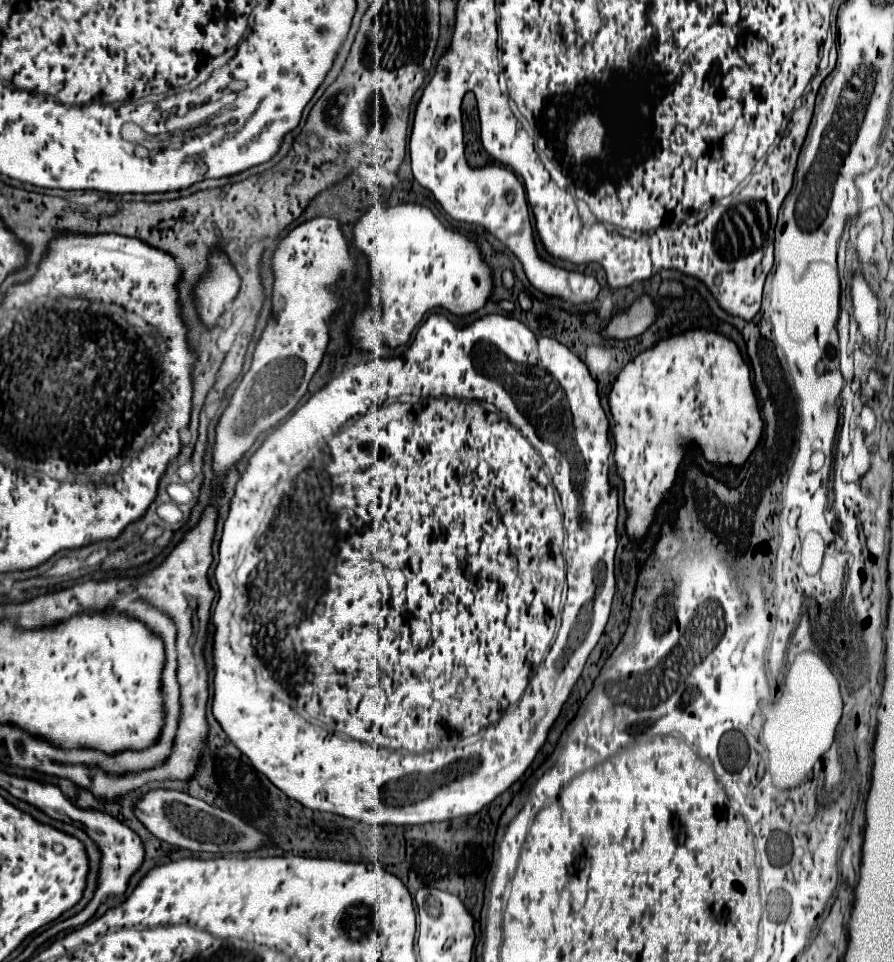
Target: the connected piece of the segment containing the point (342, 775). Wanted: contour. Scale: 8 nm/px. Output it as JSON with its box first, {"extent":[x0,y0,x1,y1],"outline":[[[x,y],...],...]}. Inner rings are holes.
{"extent":[212,315,618,826],"outline":[[[430,315],[426,319],[426,323],[418,329],[418,335],[416,335],[414,343],[410,345],[410,349],[402,357],[386,359],[386,361],[372,359],[364,365],[350,367],[348,371],[334,377],[324,389],[314,393],[300,409],[296,409],[288,419],[284,419],[266,437],[262,447],[250,457],[250,463],[248,463],[242,479],[236,485],[236,495],[232,499],[230,513],[228,513],[228,519],[224,523],[224,535],[221,537],[219,562],[218,567],[216,567],[219,600],[216,611],[214,611],[214,617],[212,617],[216,630],[216,635],[214,635],[214,669],[216,669],[216,675],[214,675],[212,713],[218,719],[218,723],[222,725],[222,729],[226,731],[226,735],[230,737],[230,741],[236,743],[238,749],[244,755],[248,755],[252,765],[260,773],[264,773],[290,799],[296,799],[304,807],[310,807],[310,809],[316,809],[316,811],[336,813],[336,815],[356,819],[356,821],[364,821],[364,823],[370,823],[370,825],[372,823],[376,823],[376,825],[390,823],[390,825],[397,826],[424,825],[424,823],[430,823],[430,821],[446,821],[446,819],[456,819],[456,817],[462,817],[462,815],[474,815],[484,805],[492,803],[500,793],[504,793],[514,781],[518,781],[522,777],[522,773],[530,767],[530,763],[534,761],[534,757],[542,749],[552,723],[560,715],[562,705],[566,703],[574,683],[578,681],[578,677],[584,669],[584,663],[586,663],[590,651],[596,647],[610,616],[612,601],[616,592],[614,559],[616,545],[618,545],[618,541],[616,541],[618,495],[610,487],[610,481],[608,481],[608,467],[610,467],[610,455],[612,455],[612,441],[608,437],[608,429],[610,429],[608,417],[606,417],[606,413],[600,405],[598,387],[596,387],[596,381],[590,377],[588,367],[568,347],[564,347],[556,339],[538,335],[538,333],[530,331],[526,325],[522,325],[520,321],[516,321],[512,317],[502,317],[502,315],[486,315],[478,321],[474,321],[474,327],[468,325],[464,329],[454,327],[444,315]],[[402,395],[412,395],[416,401],[404,403],[404,401],[400,401]],[[484,405],[494,405],[494,409],[488,411]],[[560,597],[562,597],[561,609],[558,615]],[[465,737],[469,738],[468,745],[467,742],[459,742],[460,740],[458,740]]]}

